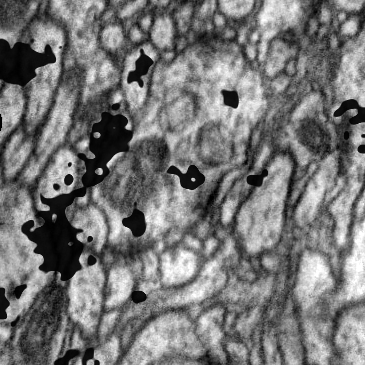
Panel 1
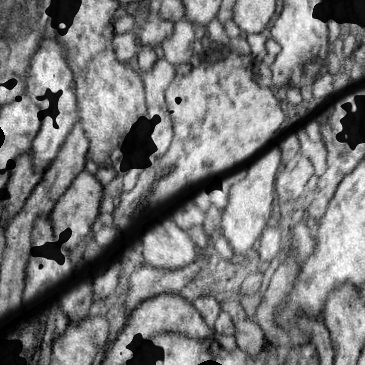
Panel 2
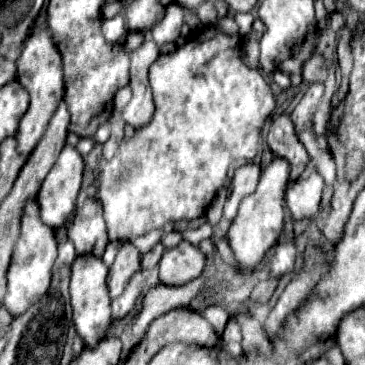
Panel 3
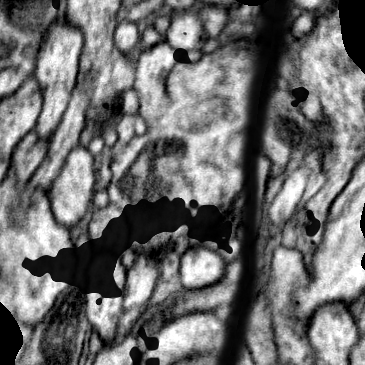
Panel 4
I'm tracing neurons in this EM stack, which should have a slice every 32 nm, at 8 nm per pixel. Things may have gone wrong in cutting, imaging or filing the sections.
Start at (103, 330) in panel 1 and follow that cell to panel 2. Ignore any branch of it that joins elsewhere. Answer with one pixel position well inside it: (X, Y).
(106, 284)

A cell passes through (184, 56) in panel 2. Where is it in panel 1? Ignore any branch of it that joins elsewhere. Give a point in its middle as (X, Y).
(162, 35)

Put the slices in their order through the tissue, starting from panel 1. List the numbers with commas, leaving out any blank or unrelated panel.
1, 4, 2, 3

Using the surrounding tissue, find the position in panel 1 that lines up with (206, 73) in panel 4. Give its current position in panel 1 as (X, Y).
(179, 71)

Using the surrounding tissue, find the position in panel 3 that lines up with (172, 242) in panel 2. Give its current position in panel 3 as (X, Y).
(184, 259)

